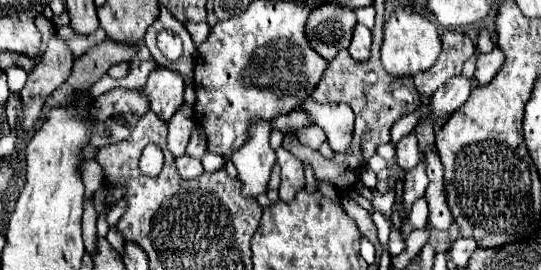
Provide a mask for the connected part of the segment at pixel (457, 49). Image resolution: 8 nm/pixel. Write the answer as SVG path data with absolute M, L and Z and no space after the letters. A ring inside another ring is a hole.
M448 30L442 36L442 52L436 60L436 64L428 72L420 72L414 76L414 84L418 92L428 98L432 96L440 86L444 86L452 76L458 76L462 72L464 62L476 52L474 42L460 32Z

